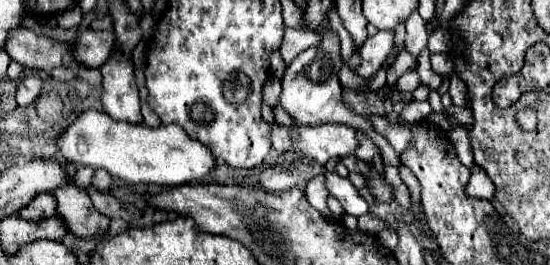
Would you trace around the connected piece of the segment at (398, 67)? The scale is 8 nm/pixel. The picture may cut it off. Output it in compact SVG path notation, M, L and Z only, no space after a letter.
M401 49L401 53L399 53L397 59L395 59L395 63L387 69L387 85L395 85L397 79L399 79L405 71L411 71L411 69L417 69L415 57L413 57L409 51Z

